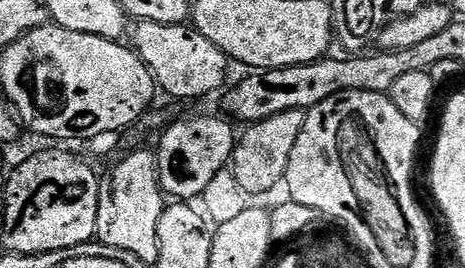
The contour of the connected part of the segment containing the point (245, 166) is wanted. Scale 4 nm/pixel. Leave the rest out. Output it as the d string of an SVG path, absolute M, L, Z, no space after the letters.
M305 110L276 112L276 116L268 116L268 120L249 123L243 129L246 131L237 135L232 169L244 192L258 196L283 185L288 172L288 160L292 160L292 148L296 148L296 139L300 137L300 128L304 128L305 119Z

